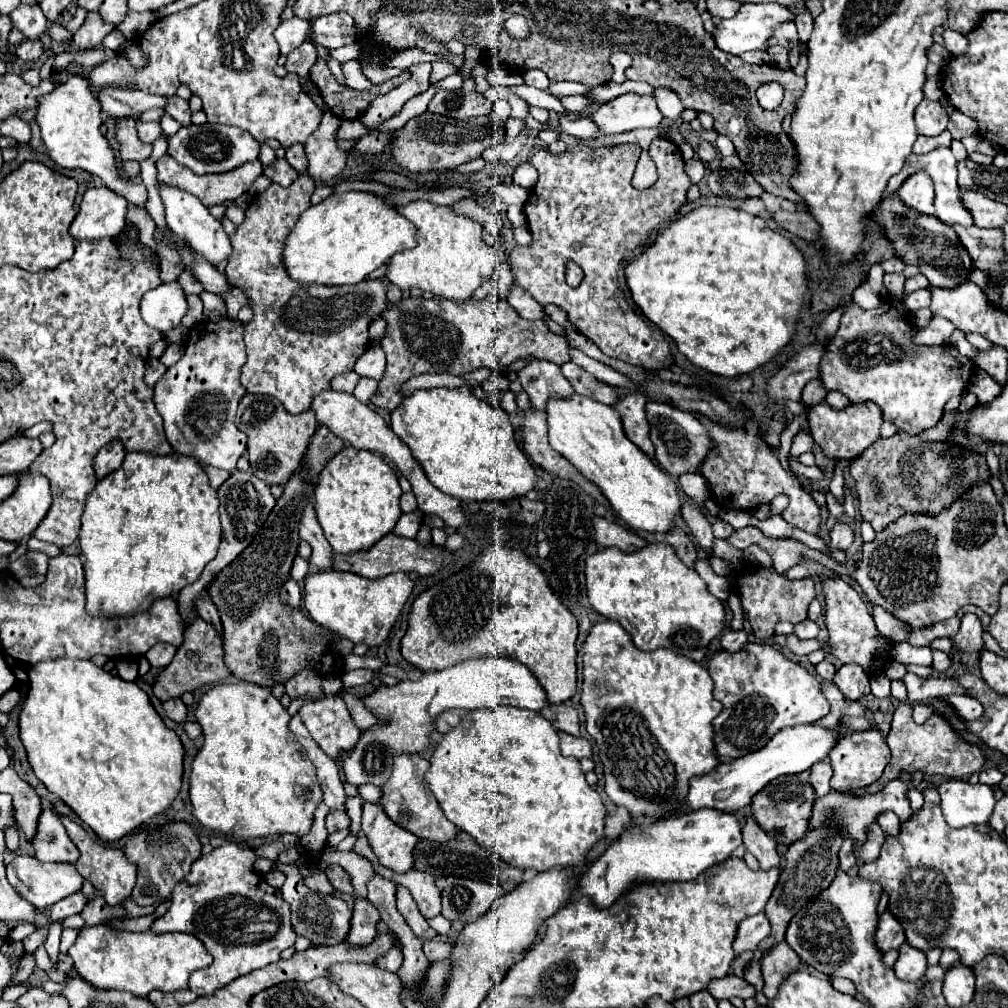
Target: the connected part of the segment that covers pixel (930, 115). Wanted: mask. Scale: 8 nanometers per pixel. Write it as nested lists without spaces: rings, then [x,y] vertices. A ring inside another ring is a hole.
[[[922,100],[920,106],[916,108],[914,120],[916,120],[916,128],[918,128],[920,134],[938,136],[940,132],[946,130],[948,112],[946,112],[946,108],[944,108],[940,102]]]

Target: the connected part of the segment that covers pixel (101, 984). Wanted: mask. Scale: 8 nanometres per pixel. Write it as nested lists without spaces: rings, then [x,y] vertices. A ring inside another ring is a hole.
[[[104,924],[84,926],[78,932],[68,956],[74,960],[76,972],[98,990],[126,990],[136,998],[146,998],[148,992],[176,992],[188,988],[188,978],[194,970],[212,964],[212,956],[204,944],[190,934],[152,934],[146,932],[120,932]]]

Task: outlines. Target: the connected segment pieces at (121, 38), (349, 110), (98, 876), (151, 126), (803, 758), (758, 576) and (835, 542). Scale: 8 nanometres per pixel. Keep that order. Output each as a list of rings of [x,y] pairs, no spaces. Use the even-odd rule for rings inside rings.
[[[114,28],[114,30],[104,38],[104,42],[102,42],[102,44],[104,44],[106,48],[110,48],[110,50],[118,50],[118,48],[120,48],[122,44],[126,44],[126,42],[128,42],[128,38],[126,38],[120,30],[116,30],[116,28]]]
[[[316,60],[314,68],[310,70],[310,78],[314,80],[314,84],[320,90],[328,108],[342,120],[360,118],[366,112],[368,104],[382,92],[382,86],[376,86],[376,88],[364,90],[364,92],[356,92],[356,90],[340,86],[334,80],[334,76],[328,70],[328,64],[324,60]]]
[[[60,816],[60,822],[64,824],[70,840],[72,840],[72,842],[76,844],[76,848],[80,850],[80,858],[78,858],[78,862],[76,862],[78,872],[80,872],[88,882],[94,884],[94,888],[102,894],[102,898],[104,898],[110,906],[122,904],[122,902],[130,896],[130,892],[132,892],[132,888],[134,888],[134,884],[136,884],[136,864],[128,862],[122,850],[116,850],[116,848],[110,848],[110,846],[106,846],[106,844],[102,844],[102,842],[92,840],[90,834],[88,834],[80,824],[72,822],[68,816]]]
[[[138,122],[138,136],[144,138],[144,142],[148,142],[148,144],[152,144],[158,138],[166,138],[166,134],[158,122]]]
[[[800,724],[800,726],[788,726],[780,730],[780,734],[774,734],[770,742],[752,752],[744,758],[736,758],[730,764],[722,764],[716,774],[704,774],[700,778],[692,778],[690,790],[688,790],[688,806],[684,810],[698,810],[698,808],[716,808],[722,812],[734,812],[752,802],[752,796],[760,792],[770,780],[782,776],[782,774],[798,774],[808,770],[814,762],[824,760],[830,750],[838,744],[838,740],[844,736],[840,732],[840,724],[834,728],[818,726],[818,724]]]
[[[754,568],[754,572],[740,572],[734,578],[734,588],[740,594],[744,614],[752,626],[752,632],[758,640],[768,640],[774,636],[774,626],[782,620],[790,620],[792,624],[804,622],[808,618],[808,604],[814,598],[812,578],[802,580],[786,580],[776,570],[768,568]]]
[[[836,522],[836,526],[830,530],[830,538],[832,538],[832,548],[846,552],[850,548],[850,544],[854,542],[854,532],[848,524]]]

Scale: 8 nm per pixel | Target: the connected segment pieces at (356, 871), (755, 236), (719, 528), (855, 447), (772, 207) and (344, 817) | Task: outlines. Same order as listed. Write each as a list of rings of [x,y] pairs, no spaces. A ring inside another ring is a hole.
[[[326,848],[322,852],[322,860],[326,860],[328,864],[340,864],[350,874],[356,894],[366,896],[364,882],[368,880],[368,876],[372,876],[372,866],[364,858],[356,856],[354,852],[336,852],[334,848]]]
[[[700,206],[694,208],[692,212],[688,212],[686,216],[682,216],[680,220],[672,222],[666,230],[662,230],[656,238],[656,242],[638,258],[634,258],[628,266],[626,266],[626,282],[628,288],[632,292],[634,302],[640,306],[640,310],[644,312],[644,316],[654,322],[664,334],[668,334],[670,338],[674,338],[678,350],[688,356],[688,360],[712,374],[720,374],[720,376],[740,376],[740,374],[748,374],[754,368],[762,366],[764,362],[772,360],[776,356],[776,352],[780,352],[794,336],[796,324],[798,324],[798,314],[804,308],[804,300],[806,294],[810,292],[810,278],[808,278],[808,270],[806,270],[806,260],[802,250],[786,236],[782,236],[780,232],[772,230],[766,226],[766,222],[760,216],[736,210],[736,208],[710,208],[710,206]]]
[[[717,520],[712,525],[713,534],[715,538],[727,539],[731,536],[731,534],[735,531],[735,529],[728,523],[723,520]]]
[[[826,400],[814,404],[808,408],[808,422],[814,440],[822,448],[824,456],[830,460],[840,458],[858,458],[868,446],[872,446],[880,438],[880,426],[884,422],[880,406],[874,402],[862,402],[862,404],[850,404],[844,410],[832,408]]]
[[[762,194],[760,198],[764,200],[764,204],[766,204],[766,208],[768,208],[770,212],[786,210],[786,200],[784,200],[784,198],[776,198],[776,196],[772,196],[772,194]]]
[[[332,810],[326,818],[326,830],[328,834],[334,834],[338,830],[344,830],[350,826],[350,818],[346,812],[338,812],[338,810]]]

